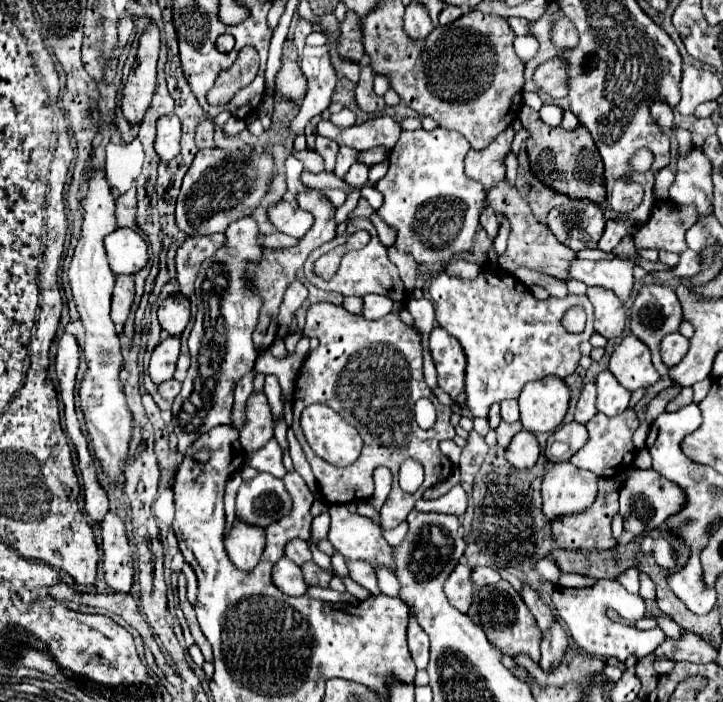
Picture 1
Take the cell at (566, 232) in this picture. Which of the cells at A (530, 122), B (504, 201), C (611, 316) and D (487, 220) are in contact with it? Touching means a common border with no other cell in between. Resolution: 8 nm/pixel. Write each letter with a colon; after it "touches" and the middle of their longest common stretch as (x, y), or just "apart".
A: touches (588, 199)
B: touches (558, 239)
C: apart
D: apart

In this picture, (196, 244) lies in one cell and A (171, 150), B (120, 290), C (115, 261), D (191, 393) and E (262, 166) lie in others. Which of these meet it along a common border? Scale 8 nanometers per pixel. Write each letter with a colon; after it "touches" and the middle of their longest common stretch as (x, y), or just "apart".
A: apart
B: apart
C: apart
D: touches (218, 249)
E: touches (206, 234)

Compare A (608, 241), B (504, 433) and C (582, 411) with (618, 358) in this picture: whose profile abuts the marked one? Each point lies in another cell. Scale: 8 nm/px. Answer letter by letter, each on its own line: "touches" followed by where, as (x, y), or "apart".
A: apart
B: apart
C: apart

